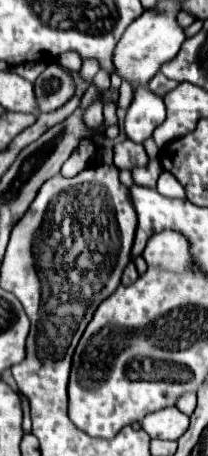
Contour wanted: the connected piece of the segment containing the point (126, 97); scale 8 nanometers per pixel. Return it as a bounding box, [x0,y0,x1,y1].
[118,80,134,110]

